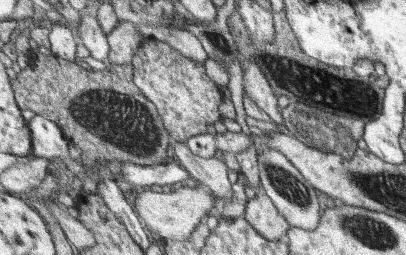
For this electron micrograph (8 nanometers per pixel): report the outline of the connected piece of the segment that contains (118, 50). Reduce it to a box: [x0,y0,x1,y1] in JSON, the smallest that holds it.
[108,23,145,64]

